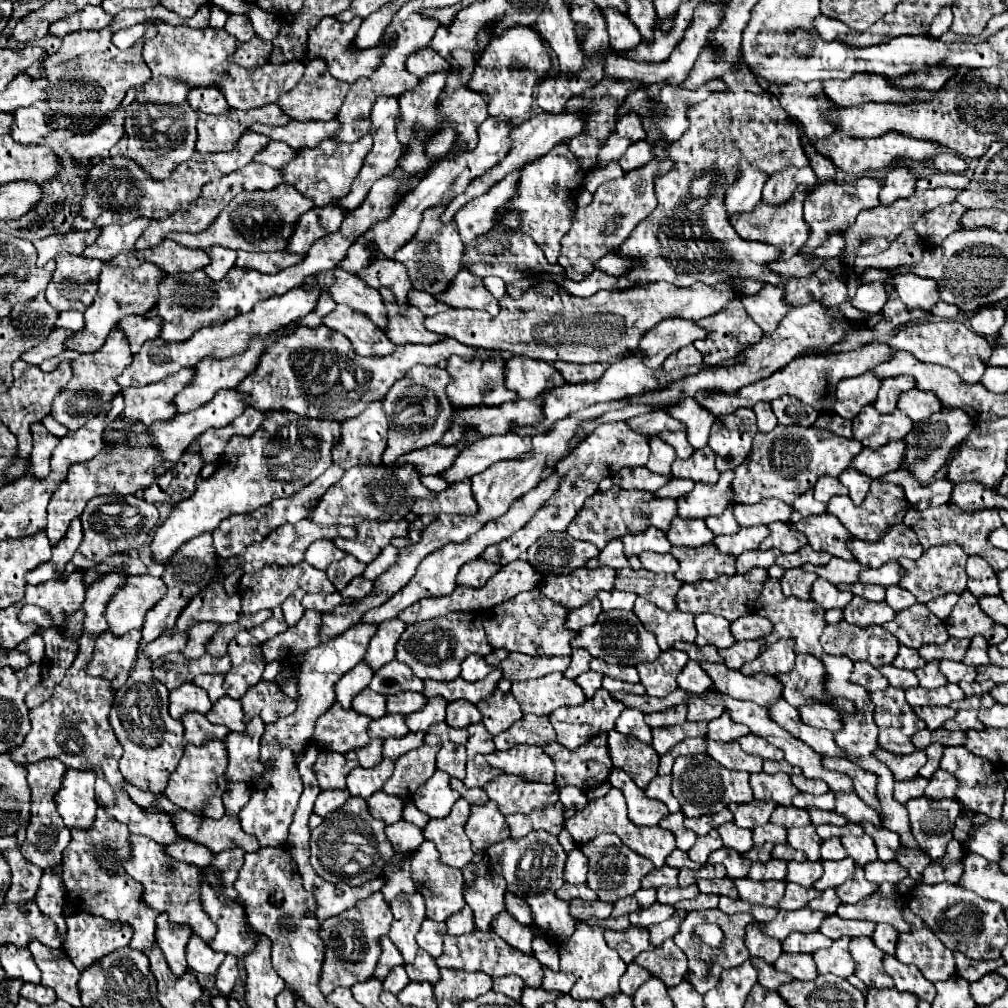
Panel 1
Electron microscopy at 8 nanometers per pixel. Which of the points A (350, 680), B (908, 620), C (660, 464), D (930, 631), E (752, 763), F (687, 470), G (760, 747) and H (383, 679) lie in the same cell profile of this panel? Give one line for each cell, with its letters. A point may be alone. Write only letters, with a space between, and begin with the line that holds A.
A
B D
C
E
F
G
H

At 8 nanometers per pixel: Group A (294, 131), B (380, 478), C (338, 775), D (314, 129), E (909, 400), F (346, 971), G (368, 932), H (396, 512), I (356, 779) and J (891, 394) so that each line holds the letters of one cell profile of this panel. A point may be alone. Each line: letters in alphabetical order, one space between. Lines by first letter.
A D
B H
C
E
F G
I
J

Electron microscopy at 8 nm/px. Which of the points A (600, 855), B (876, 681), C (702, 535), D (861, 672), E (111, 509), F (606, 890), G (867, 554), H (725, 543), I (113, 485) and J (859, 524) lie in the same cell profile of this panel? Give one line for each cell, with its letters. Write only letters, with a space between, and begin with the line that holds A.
A F
B D
C
E
G
H
I
J

